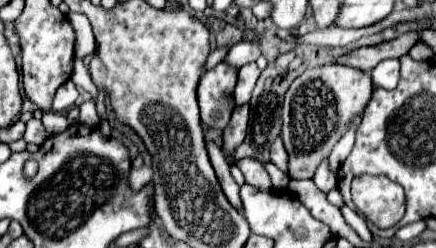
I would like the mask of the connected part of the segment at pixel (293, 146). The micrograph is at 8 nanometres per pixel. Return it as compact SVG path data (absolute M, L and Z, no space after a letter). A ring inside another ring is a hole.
M322 65L302 73L286 91L282 107L282 139L288 151L290 179L312 179L316 167L330 155L332 147L348 129L352 117L360 113L372 97L372 81L360 69L342 65Z

